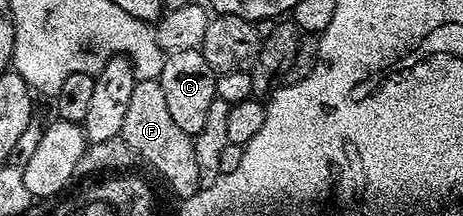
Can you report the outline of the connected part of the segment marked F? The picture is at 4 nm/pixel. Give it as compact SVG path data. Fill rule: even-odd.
M157 79L136 80L133 95L129 98L129 107L125 110L125 123L121 136L135 153L136 158L143 160L144 157L167 180L168 187L179 196L179 199L186 199L199 192L201 186L192 134L181 131L181 127L177 127L177 122L169 115L169 107L165 104L165 91L161 91L161 83Z

